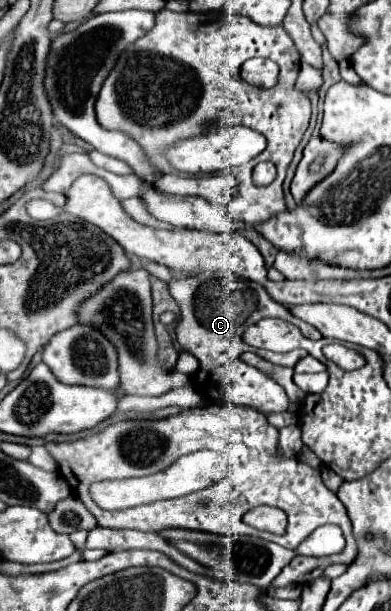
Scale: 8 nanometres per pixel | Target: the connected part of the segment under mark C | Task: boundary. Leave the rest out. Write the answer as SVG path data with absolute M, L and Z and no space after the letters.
M207 271L185 279L173 279L169 281L169 293L179 303L181 309L175 329L177 341L183 349L193 353L201 363L199 371L195 373L195 381L199 385L209 381L219 383L231 403L247 405L261 413L287 411L289 397L285 389L277 385L271 377L261 373L259 369L241 361L241 353L255 349L243 341L243 333L249 325L261 321L263 317L279 317L283 321L301 325L301 331L313 339L319 339L319 331L313 325L307 325L305 321L293 317L289 309L273 301L269 293L263 289L263 285L255 281L239 279L225 271Z

